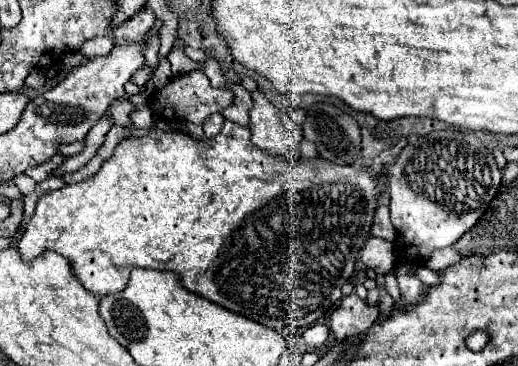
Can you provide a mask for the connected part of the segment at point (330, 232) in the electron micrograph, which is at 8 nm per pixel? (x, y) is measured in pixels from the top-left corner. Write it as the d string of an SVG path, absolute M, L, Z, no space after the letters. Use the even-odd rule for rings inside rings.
M225 122L223 130L215 138L203 138L195 140L187 134L179 132L163 132L159 128L149 130L149 134L141 138L131 138L123 140L115 146L115 152L109 160L103 162L99 172L91 178L85 178L81 182L69 184L61 190L45 192L37 198L37 208L35 214L31 216L25 234L19 240L19 252L23 260L33 260L39 256L43 250L53 250L59 252L61 256L69 258L73 262L73 272L79 278L79 282L93 292L95 296L105 296L111 292L121 292L127 286L129 274L133 268L153 268L153 270L173 270L181 274L183 286L187 290L231 310L237 312L249 320L255 320L259 324L265 324L273 330L283 330L289 326L301 326L307 328L321 316L325 316L339 300L341 300L341 286L351 278L357 256L365 240L369 238L369 230L375 218L375 208L379 198L383 196L387 188L387 170L383 172L373 172L369 166L357 166L357 164L333 164L331 160L325 160L321 156L317 158L301 158L297 164L287 162L283 156L275 156L269 152L263 152L251 142L251 134L247 128L235 124L235 122ZM299 246L305 250L305 256L311 256L311 262L305 262L299 258Z

